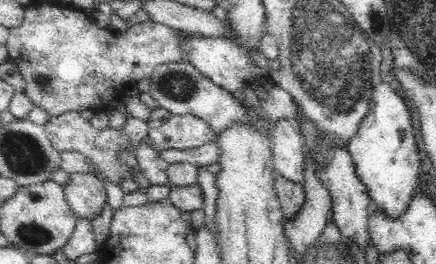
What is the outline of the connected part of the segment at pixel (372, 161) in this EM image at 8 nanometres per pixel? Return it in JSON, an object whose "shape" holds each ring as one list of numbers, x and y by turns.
{"shape":[[386,83,376,84,371,94,369,111,346,145,358,179,366,186,372,209,385,212,390,217,401,216,414,195,420,168,414,127,406,101]]}

